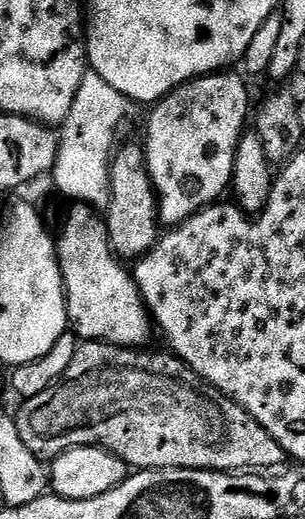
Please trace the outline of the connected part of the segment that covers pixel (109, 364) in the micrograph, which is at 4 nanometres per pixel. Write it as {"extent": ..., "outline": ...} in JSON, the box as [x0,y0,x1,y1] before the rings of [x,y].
{"extent":[16,342,284,473],"outline":[[[83,342],[75,353],[72,363],[68,369],[64,370],[62,378],[54,383],[42,393],[27,398],[22,403],[23,407],[16,412],[20,437],[32,453],[40,457],[53,457],[63,455],[68,449],[73,447],[102,447],[105,451],[110,451],[116,457],[120,457],[131,468],[134,469],[157,469],[160,471],[171,471],[180,469],[181,471],[229,471],[231,473],[246,473],[251,469],[278,469],[283,466],[284,452],[282,446],[268,434],[260,425],[260,421],[253,419],[243,407],[232,402],[223,391],[217,391],[211,383],[198,376],[192,368],[186,366],[181,359],[173,354],[166,355],[145,355],[147,352],[142,349],[131,349],[128,347],[113,347],[111,343]]]}

